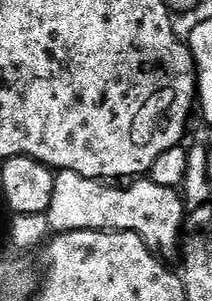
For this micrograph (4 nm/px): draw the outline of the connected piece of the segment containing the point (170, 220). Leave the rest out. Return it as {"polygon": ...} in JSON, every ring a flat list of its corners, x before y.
{"polygon":[[56,171,55,176,54,197,50,197,50,205,46,212,53,232,133,231,142,237,146,246,159,258,165,261,172,261,175,255,177,258,182,247,180,226,184,223,184,211,186,212,186,204,177,188,158,185,151,181,132,181,127,185,109,185,98,179,87,179,73,171]]}

